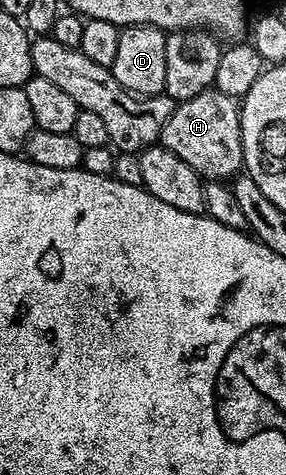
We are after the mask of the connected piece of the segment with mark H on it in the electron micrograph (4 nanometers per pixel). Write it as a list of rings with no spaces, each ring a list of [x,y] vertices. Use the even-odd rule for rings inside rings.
[[[208,89],[197,93],[197,97],[182,100],[176,106],[169,121],[165,121],[165,129],[161,129],[159,143],[177,153],[204,180],[230,180],[244,170],[239,109],[240,104],[233,97],[220,91]]]

